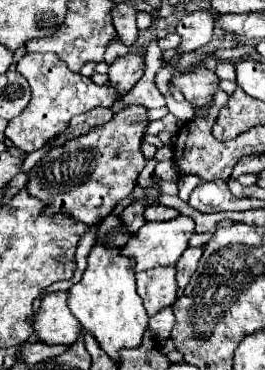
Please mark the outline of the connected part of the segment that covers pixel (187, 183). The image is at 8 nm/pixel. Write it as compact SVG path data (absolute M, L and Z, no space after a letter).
M182 175L177 181L179 187L178 196L185 202L188 202L189 196L193 189L201 182L196 175Z

